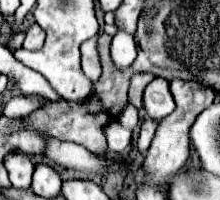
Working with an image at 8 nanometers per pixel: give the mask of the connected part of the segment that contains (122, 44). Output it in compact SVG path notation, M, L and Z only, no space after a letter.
M118 27L116 35L112 37L110 55L112 55L112 61L116 63L116 67L120 67L120 69L122 67L128 67L136 59L134 37L130 33L126 33L122 27Z

